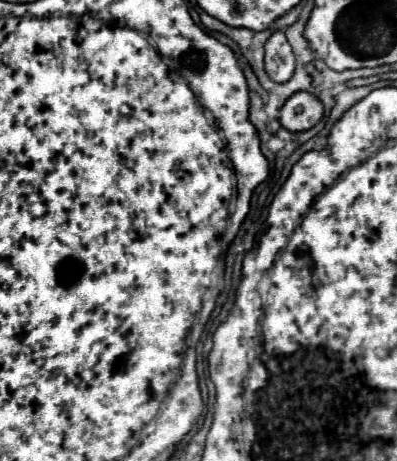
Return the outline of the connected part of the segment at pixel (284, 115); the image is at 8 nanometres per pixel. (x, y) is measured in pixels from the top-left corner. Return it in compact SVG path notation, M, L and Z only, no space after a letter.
M295 92L279 112L279 122L291 132L313 128L323 116L321 100L311 92Z

